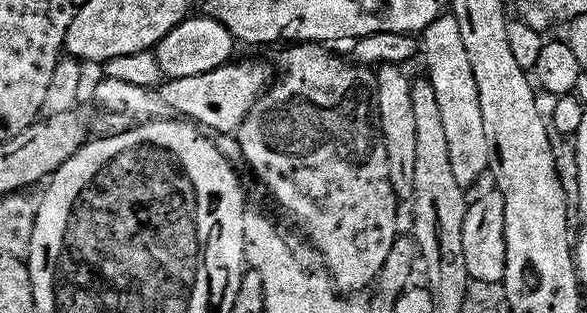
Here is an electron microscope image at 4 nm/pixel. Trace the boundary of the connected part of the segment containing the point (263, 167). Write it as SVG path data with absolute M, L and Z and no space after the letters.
M305 43L300 47L293 47L285 57L285 74L274 80L265 90L262 97L257 100L255 107L247 115L247 119L241 124L241 128L235 134L235 140L241 144L241 153L245 156L247 164L253 168L253 173L265 185L273 188L277 201L301 224L303 232L309 236L309 241L321 252L325 260L328 276L332 280L333 287L341 295L353 295L349 293L361 293L370 288L376 282L379 271L383 271L383 263L387 263L387 255L391 255L391 247L396 243L399 230L397 230L397 204L399 198L393 192L389 168L387 167L387 147L383 143L381 134L375 124L375 77L368 68L356 63L348 65L329 53L324 53L324 48L313 43Z

